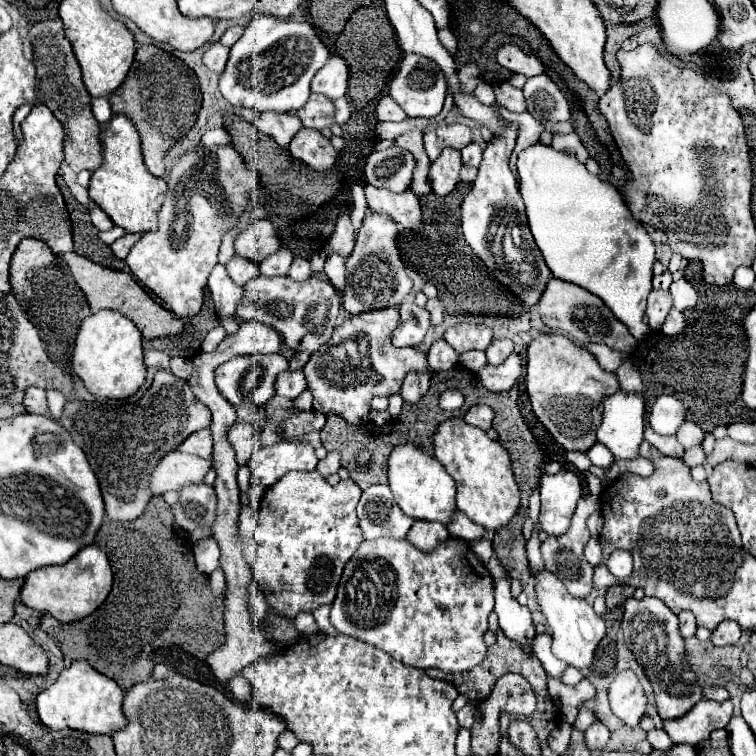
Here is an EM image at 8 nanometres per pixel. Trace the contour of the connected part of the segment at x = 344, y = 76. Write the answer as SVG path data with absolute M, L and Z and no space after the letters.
M332 56L320 72L316 72L312 80L312 92L324 94L330 100L336 100L346 94L348 88L349 70L340 56Z

